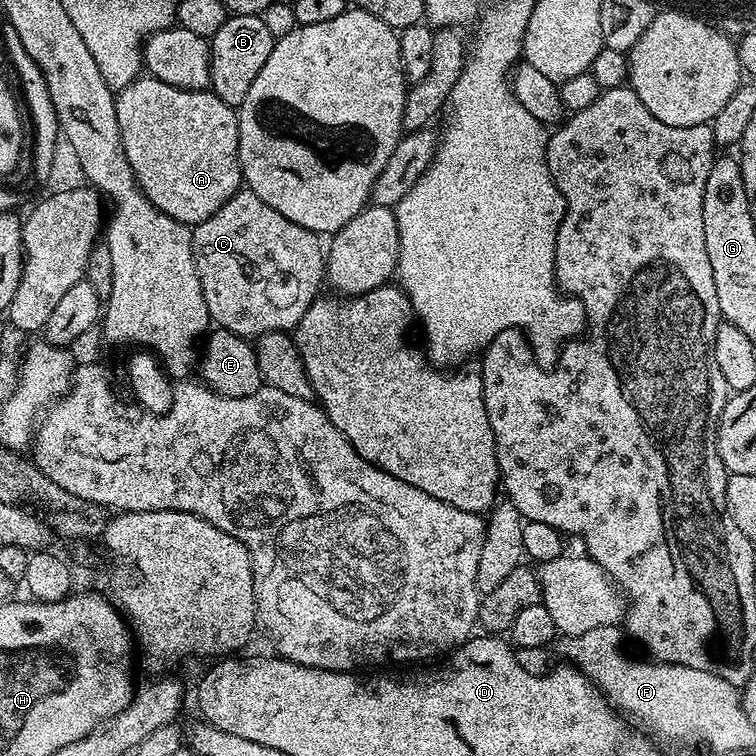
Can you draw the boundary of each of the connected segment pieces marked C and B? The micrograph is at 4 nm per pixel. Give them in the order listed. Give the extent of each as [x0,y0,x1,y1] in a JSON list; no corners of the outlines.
[[192,190,326,338],[210,15,273,106]]

